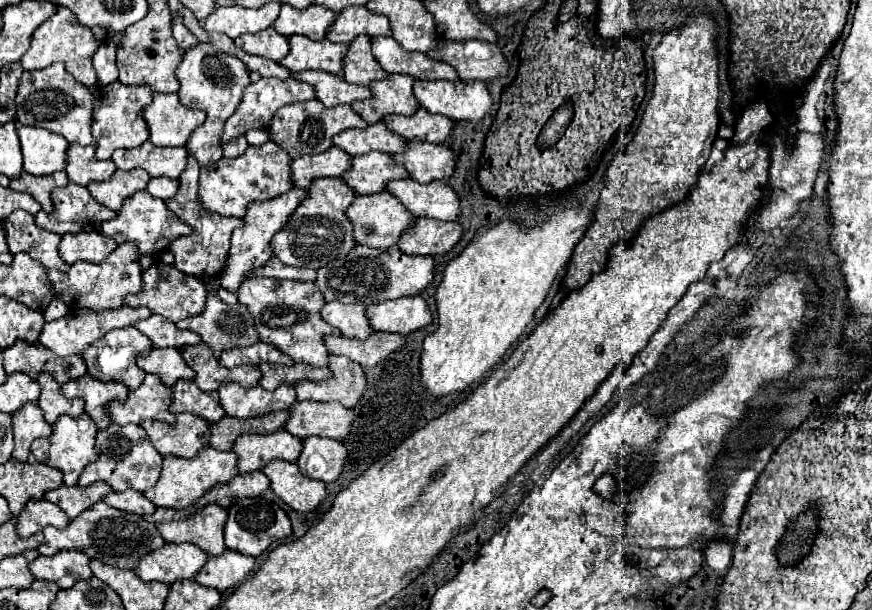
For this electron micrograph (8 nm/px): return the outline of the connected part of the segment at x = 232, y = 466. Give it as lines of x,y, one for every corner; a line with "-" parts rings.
202,448
192,460
184,460
182,456
162,456
162,472
156,486
152,486
144,496
156,506
172,506
172,508
186,508
194,500
198,500
206,490
210,490
218,482
228,482
236,476
236,454
234,452
220,452
214,448

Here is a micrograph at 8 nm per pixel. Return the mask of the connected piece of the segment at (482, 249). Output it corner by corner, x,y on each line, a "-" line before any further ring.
580,206
560,210
540,228
522,230
512,222
500,222
472,238
472,242
446,266
444,278
436,290
438,328
424,338
420,352
420,384
430,396
442,398
448,394
460,394
482,380
492,366
496,366
506,350
520,338
530,324
534,310
544,302
552,280
562,270
578,240
592,222
590,214
584,214

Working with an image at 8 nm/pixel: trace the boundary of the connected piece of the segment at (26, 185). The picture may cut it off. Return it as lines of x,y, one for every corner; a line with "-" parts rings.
22,172
16,180
10,182
10,188
16,192
28,192
34,196
36,202
44,208
44,212
52,212
50,192
56,186
66,186
68,176
66,172
54,172
52,176
28,176
28,172

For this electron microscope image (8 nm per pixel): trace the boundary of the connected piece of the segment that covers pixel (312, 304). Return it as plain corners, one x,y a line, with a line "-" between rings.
248,278
238,290
238,302
248,308
254,318
260,342
272,344
294,362
304,362
310,366
326,366
328,350
324,346
326,334
340,334
328,322
322,320
320,308
324,306
324,296
314,282
304,280
276,280
276,278

